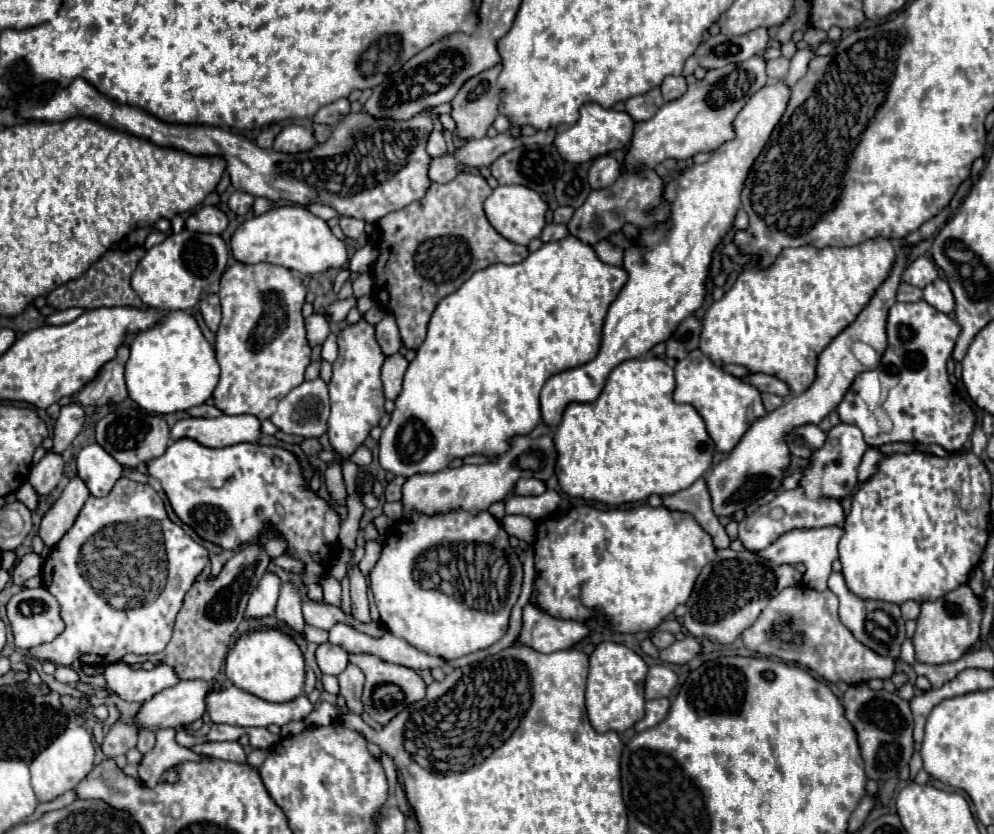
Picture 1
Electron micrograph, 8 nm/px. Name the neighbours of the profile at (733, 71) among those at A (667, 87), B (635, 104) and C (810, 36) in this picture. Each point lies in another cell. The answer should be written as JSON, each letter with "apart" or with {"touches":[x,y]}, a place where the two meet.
{"A":{"touches":[680,96]},"B":{"touches":[652,116]},"C":"apart"}

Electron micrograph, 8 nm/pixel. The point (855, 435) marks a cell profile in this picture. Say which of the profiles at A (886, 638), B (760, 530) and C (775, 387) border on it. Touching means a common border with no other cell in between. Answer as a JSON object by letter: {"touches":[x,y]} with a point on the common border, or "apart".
{"A":"apart","B":{"touches":[820,496]},"C":"apart"}

